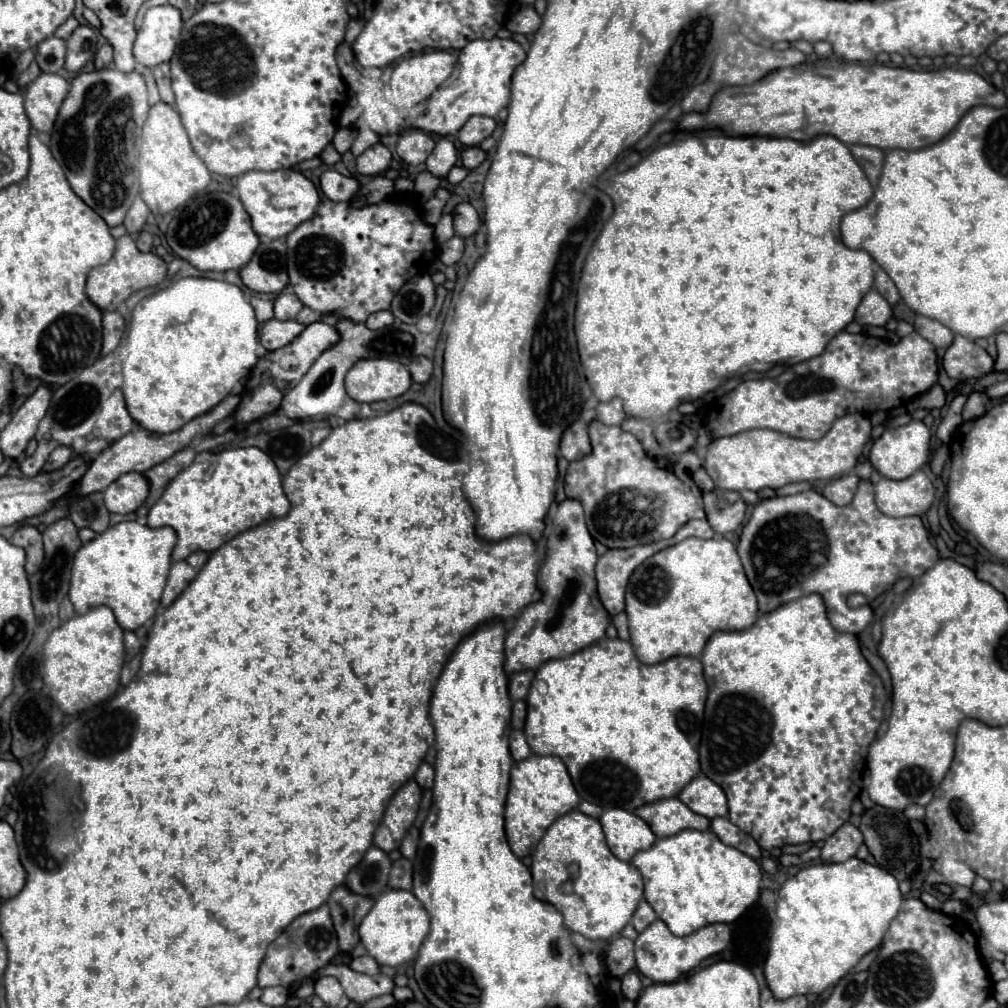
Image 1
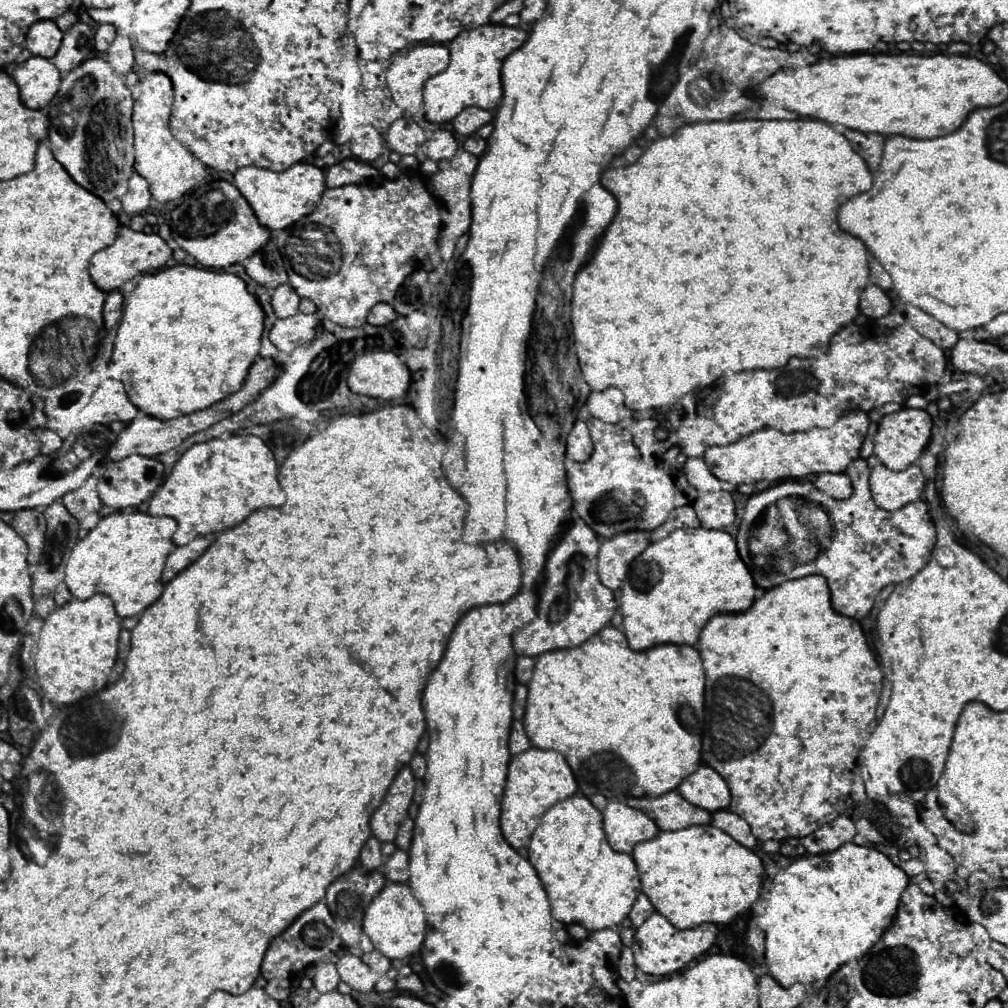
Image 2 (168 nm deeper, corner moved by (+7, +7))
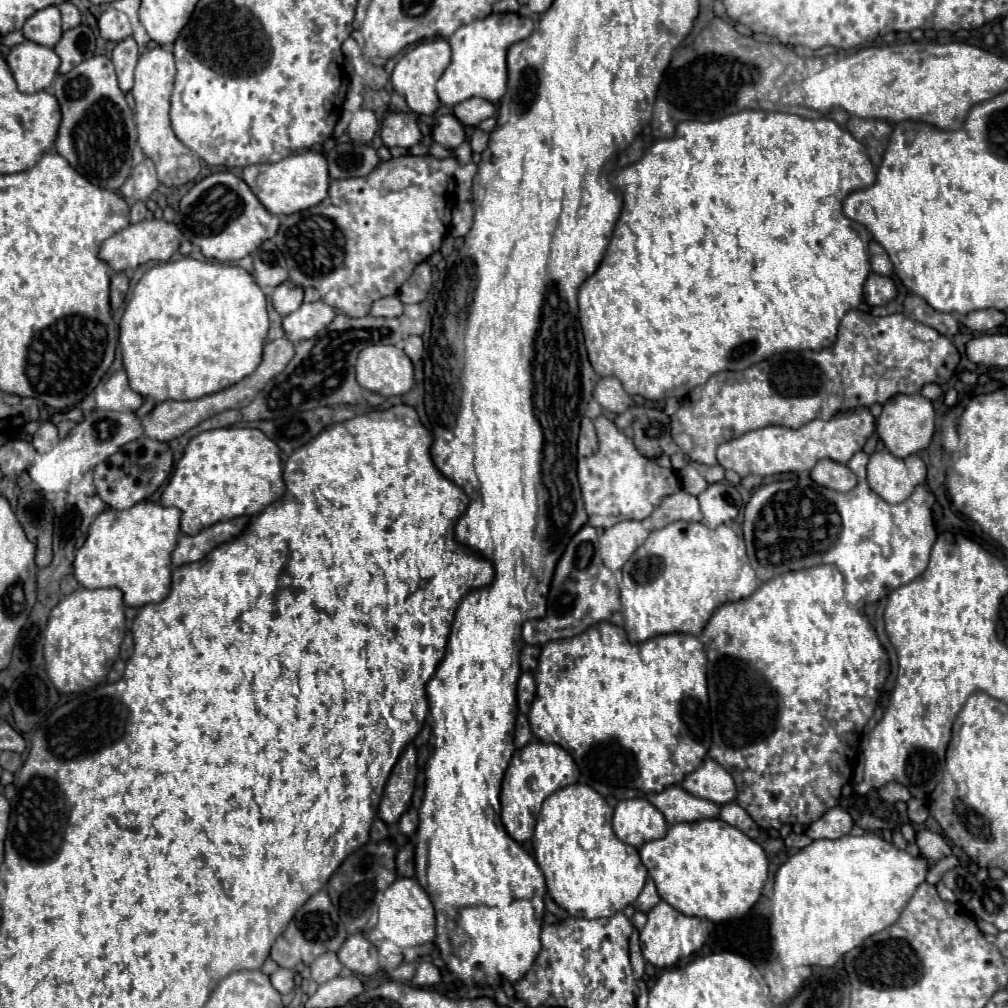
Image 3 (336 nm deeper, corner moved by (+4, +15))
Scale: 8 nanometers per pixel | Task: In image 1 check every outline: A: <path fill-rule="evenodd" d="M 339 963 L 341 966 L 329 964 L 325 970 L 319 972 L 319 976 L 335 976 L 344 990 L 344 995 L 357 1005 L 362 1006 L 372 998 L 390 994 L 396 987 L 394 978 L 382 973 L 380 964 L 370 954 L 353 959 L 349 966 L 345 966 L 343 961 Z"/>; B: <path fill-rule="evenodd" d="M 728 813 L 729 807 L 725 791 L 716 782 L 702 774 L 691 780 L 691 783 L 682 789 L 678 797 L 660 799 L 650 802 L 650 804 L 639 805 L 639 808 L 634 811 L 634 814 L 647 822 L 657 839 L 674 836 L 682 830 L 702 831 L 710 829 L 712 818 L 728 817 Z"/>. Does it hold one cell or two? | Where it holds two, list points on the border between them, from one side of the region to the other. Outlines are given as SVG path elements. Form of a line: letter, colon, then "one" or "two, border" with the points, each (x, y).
A: two, border (348, 966), (362, 973), (381, 973)
B: two, border (678, 796), (693, 811), (700, 815), (705, 815), (710, 820)

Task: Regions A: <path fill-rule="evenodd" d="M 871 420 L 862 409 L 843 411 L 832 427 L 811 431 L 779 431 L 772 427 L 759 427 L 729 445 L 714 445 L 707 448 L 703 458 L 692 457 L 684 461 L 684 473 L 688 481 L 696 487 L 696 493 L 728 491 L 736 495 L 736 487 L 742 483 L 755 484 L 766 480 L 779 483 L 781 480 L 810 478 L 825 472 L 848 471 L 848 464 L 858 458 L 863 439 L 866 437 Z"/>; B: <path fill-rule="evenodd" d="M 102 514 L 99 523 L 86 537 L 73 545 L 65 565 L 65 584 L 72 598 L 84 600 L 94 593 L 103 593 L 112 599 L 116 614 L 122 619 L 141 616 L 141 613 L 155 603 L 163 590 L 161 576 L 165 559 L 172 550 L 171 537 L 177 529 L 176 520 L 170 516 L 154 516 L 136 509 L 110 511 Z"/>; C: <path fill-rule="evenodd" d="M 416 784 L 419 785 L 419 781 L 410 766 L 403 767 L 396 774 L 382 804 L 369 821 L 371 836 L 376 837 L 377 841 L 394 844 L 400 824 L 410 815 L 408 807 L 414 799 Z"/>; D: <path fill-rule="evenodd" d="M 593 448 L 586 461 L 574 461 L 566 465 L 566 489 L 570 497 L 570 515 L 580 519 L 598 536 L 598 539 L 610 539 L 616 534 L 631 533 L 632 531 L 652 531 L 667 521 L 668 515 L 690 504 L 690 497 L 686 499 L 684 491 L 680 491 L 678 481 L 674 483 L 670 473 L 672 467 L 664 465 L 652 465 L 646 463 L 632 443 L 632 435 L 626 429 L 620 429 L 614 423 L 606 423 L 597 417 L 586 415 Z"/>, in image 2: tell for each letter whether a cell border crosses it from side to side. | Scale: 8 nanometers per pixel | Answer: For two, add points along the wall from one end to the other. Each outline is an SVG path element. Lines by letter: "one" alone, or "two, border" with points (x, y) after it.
A: two, border (703, 458), (702, 460), (714, 476), (721, 480), (728, 480), (736, 486)
B: one
C: one
D: one

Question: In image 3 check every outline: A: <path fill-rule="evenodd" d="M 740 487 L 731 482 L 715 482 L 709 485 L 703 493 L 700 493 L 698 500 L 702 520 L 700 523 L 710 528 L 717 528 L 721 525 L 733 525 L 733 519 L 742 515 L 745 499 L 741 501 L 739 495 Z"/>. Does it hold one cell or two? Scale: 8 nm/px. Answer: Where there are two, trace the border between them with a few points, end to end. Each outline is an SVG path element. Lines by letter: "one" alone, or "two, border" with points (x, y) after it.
A: one

